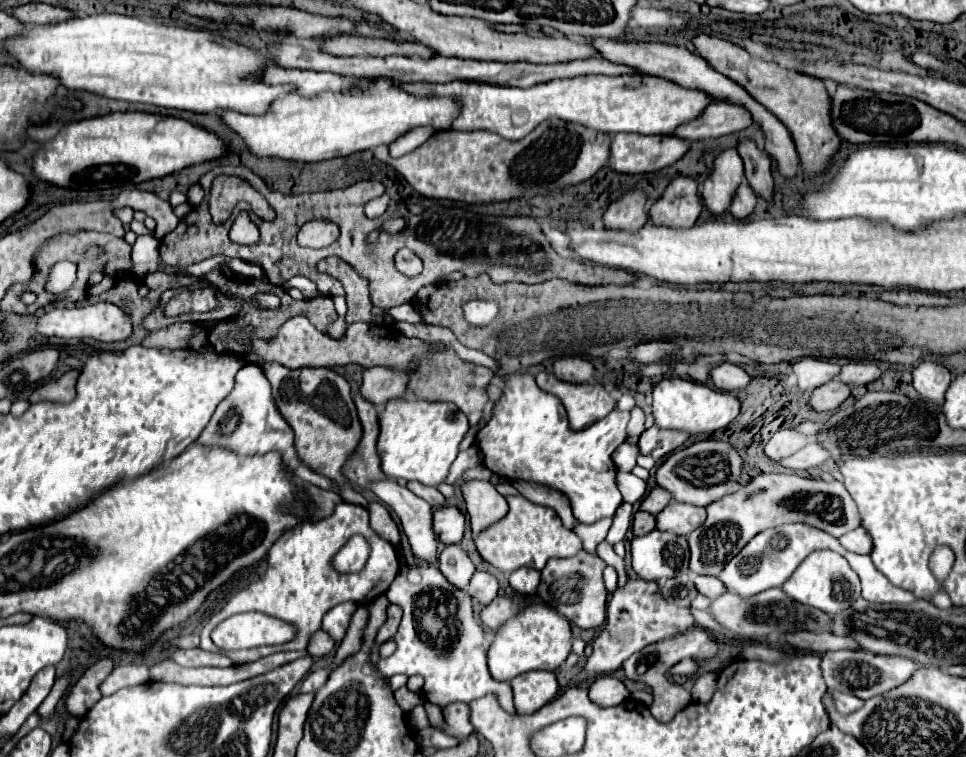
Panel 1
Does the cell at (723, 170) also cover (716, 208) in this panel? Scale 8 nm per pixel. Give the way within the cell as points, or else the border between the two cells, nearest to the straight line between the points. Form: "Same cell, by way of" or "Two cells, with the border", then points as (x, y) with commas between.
Same cell, by way of (724, 189)

